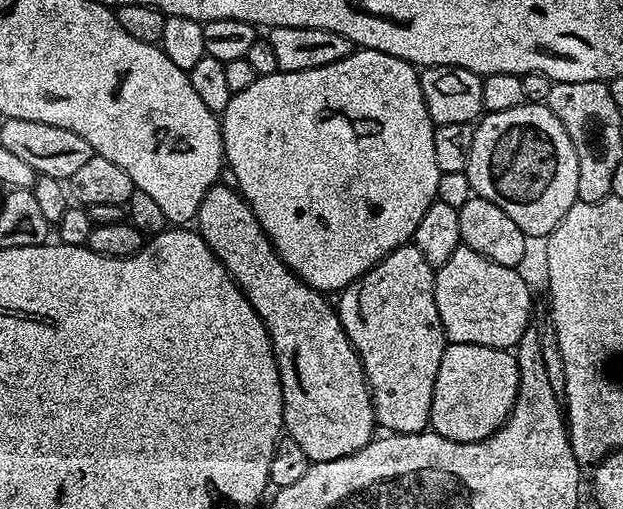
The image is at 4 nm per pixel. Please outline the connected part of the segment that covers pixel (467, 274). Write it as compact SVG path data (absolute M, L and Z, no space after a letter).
M464 244L453 253L451 260L447 260L447 264L436 267L433 276L435 304L439 308L439 320L445 329L446 339L459 344L483 344L500 350L516 347L526 330L530 329L529 313L533 310L533 298L521 272L512 266L495 264L495 260L479 256L479 252Z

